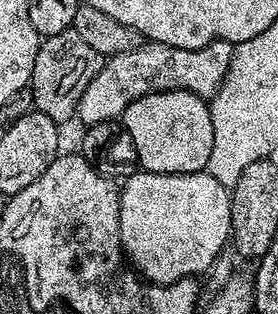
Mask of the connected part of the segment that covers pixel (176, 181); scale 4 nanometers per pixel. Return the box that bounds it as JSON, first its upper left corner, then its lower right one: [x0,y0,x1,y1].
[120,171,232,285]

